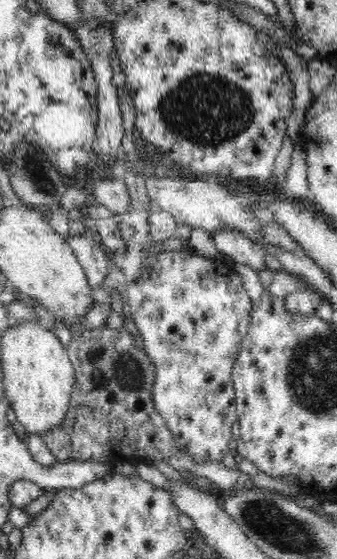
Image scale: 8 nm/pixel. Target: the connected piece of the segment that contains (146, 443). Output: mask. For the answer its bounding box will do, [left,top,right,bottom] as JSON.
[62,326,244,491]

